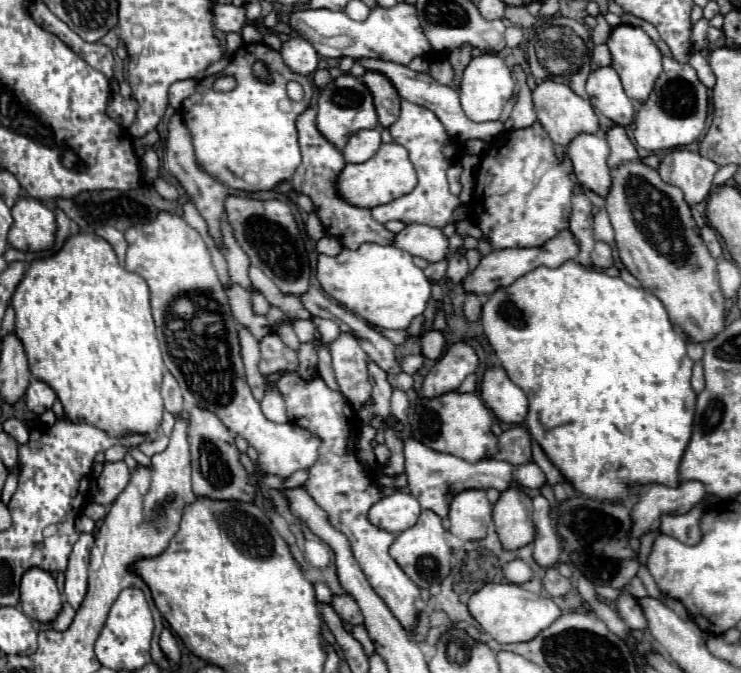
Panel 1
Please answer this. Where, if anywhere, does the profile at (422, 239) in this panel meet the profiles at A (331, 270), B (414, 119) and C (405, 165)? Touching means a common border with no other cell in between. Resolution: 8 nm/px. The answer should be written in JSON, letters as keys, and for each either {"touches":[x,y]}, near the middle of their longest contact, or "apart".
{"A":{"touches":[403,249]},"B":{"touches":[425,224]},"C":"apart"}

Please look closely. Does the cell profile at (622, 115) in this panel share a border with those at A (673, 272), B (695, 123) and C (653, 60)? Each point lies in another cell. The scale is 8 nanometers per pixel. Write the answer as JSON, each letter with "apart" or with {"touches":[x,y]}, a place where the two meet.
{"A":{"touches":[620,125]},"B":{"touches":[633,117]},"C":{"touches":[622,84]}}

